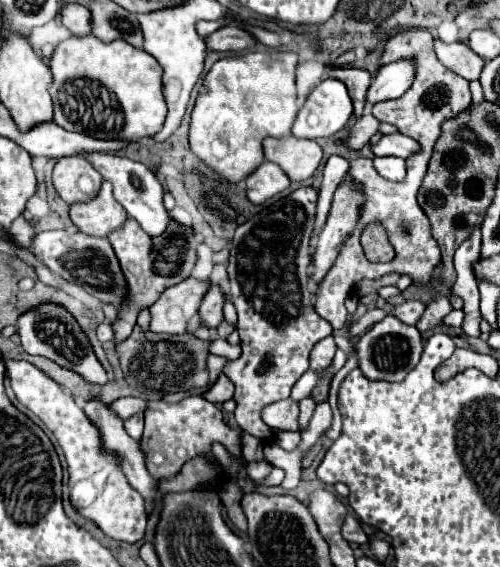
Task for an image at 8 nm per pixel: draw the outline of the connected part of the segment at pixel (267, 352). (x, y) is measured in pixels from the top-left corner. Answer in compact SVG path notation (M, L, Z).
M299 188L291 192L289 196L273 202L271 206L263 208L259 214L255 214L251 220L239 224L235 230L231 256L229 256L229 282L231 282L231 300L237 308L239 322L237 332L241 336L241 348L243 354L235 362L227 362L223 372L225 376L235 384L235 420L239 428L261 442L269 442L273 438L273 432L263 424L259 418L259 412L263 406L285 400L291 396L291 388L295 382L307 372L309 368L309 352L311 348L321 340L327 338L333 328L323 320L315 308L313 308L313 296L309 292L309 240L313 232L315 222L315 204L317 204L317 192L313 188Z

